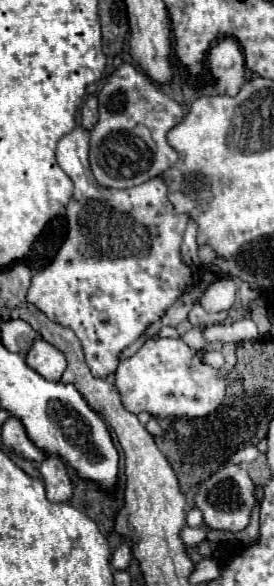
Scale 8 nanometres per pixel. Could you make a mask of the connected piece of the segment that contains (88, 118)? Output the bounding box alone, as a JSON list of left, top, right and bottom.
[81,96,99,130]

